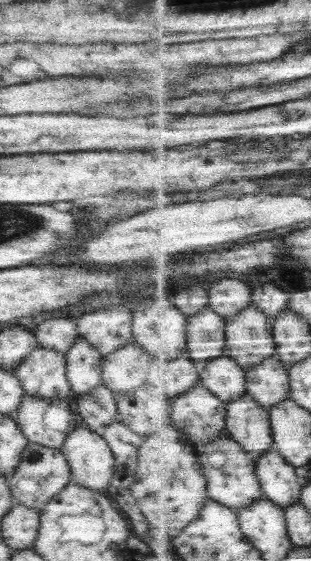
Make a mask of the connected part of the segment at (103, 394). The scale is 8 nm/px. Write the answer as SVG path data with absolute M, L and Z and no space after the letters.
M101 383L92 392L77 398L78 414L82 416L84 427L101 435L108 424L115 420L117 403L113 392Z

